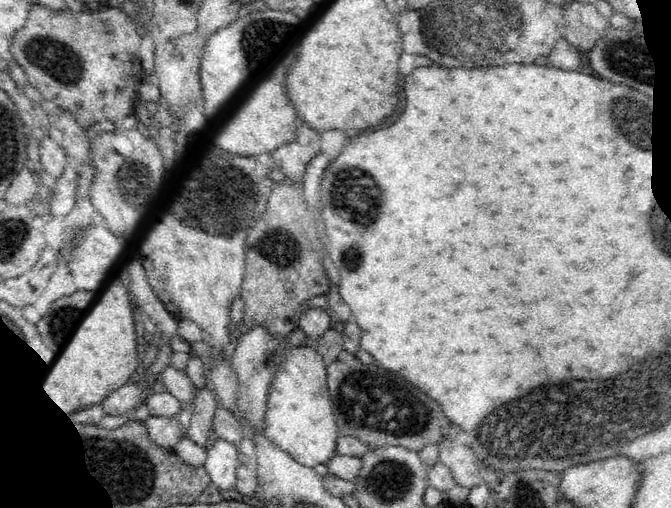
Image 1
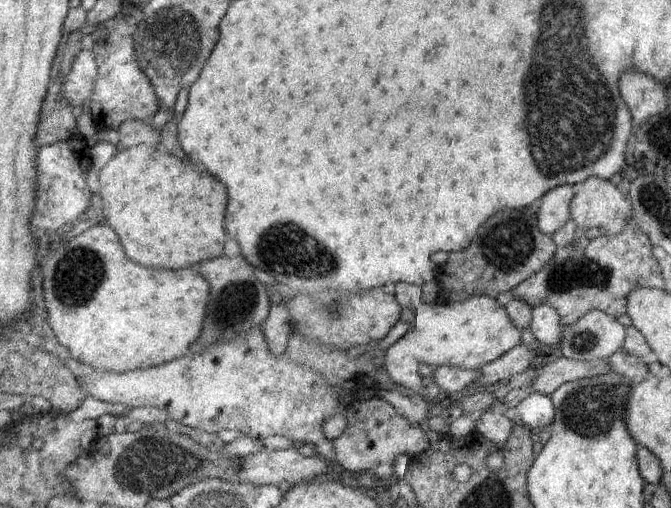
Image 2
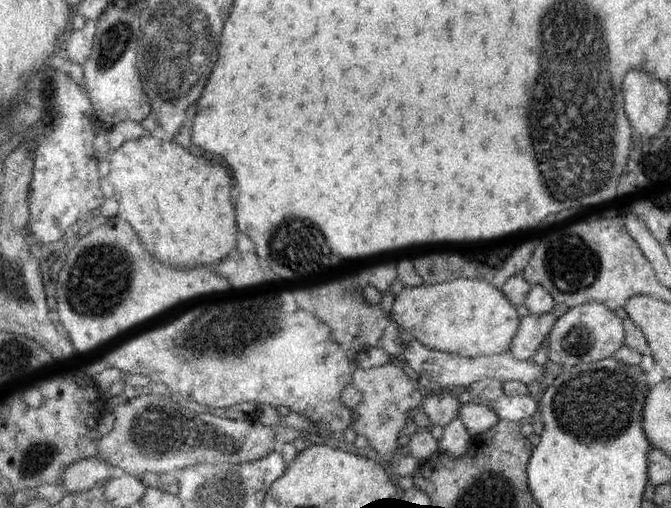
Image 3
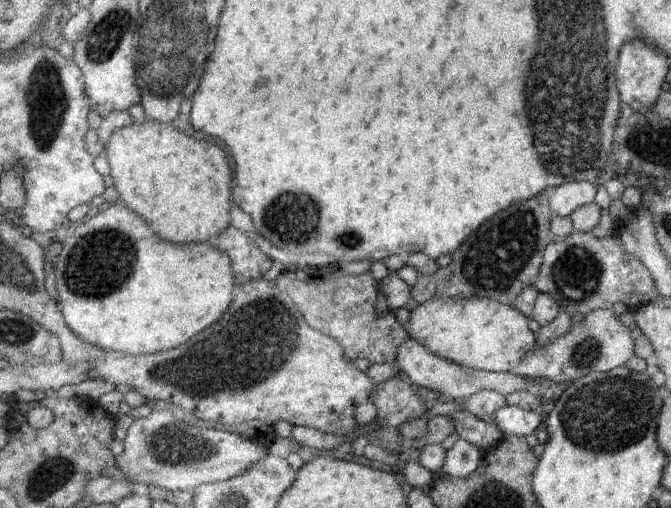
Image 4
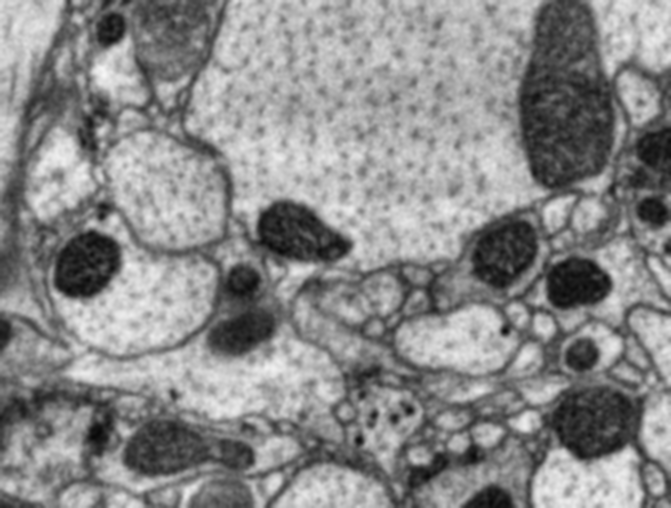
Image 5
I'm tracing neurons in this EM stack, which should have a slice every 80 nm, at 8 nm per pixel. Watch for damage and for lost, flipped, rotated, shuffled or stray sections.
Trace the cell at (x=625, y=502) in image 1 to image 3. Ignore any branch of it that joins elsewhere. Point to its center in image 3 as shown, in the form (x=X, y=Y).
(x=645, y=101)

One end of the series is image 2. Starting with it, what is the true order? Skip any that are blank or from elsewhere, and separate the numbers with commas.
2, 5, 3, 4, 1

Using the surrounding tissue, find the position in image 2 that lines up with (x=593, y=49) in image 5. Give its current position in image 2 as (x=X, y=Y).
(x=595, y=35)

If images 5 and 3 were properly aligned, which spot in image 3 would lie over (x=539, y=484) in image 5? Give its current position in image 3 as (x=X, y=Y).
(x=535, y=472)

